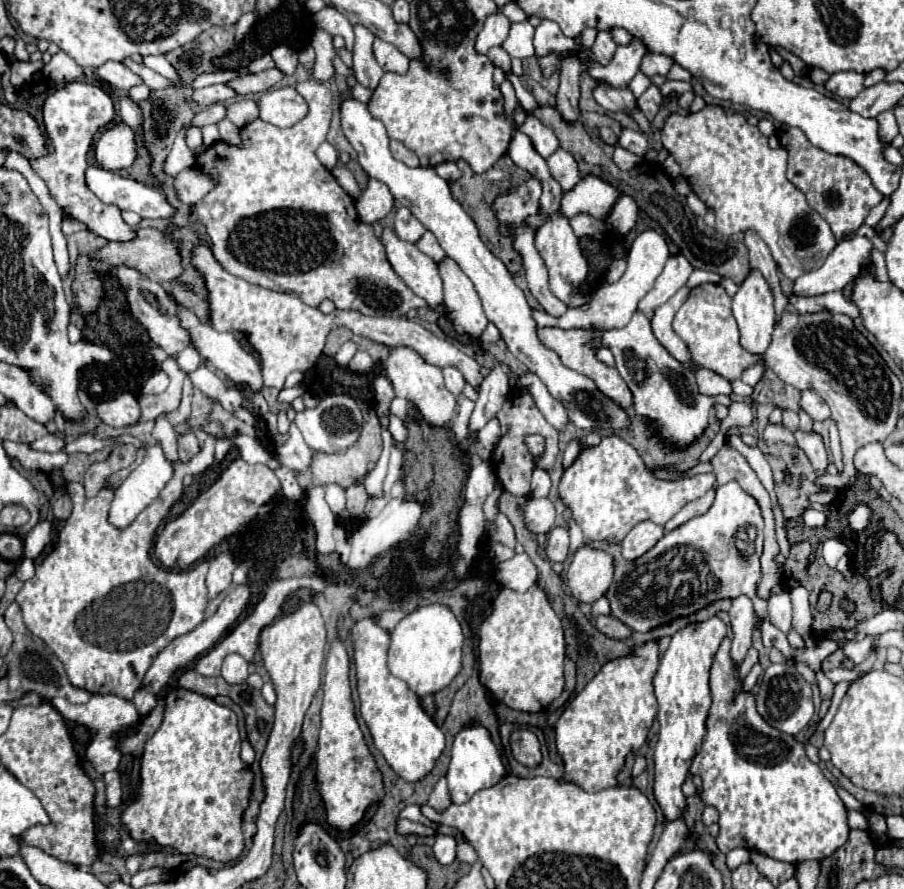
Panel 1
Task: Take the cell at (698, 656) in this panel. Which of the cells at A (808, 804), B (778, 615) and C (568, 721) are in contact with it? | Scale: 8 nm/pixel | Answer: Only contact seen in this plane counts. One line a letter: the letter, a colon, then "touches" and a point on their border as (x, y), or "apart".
A: touches (709, 706)
B: apart
C: touches (653, 688)

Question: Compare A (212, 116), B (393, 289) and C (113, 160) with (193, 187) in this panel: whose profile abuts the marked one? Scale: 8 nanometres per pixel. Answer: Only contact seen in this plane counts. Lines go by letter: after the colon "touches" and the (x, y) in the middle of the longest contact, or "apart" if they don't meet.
A: apart
B: touches (206, 175)
C: apart

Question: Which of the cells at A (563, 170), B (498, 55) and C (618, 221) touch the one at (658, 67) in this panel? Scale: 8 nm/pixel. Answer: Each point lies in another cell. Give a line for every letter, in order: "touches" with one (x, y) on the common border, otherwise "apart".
A: apart
B: apart
C: apart

